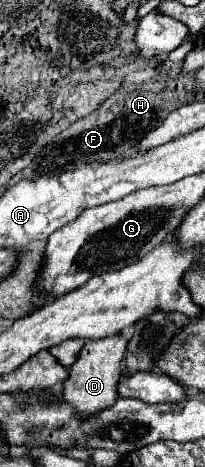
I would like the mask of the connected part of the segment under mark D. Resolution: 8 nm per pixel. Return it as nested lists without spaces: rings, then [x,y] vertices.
[[[120,334],[86,342],[80,358],[70,368],[68,380],[64,382],[64,398],[78,410],[78,414],[82,418],[112,406],[112,402],[118,398],[116,386],[118,386],[118,378],[122,374],[120,360],[124,356],[124,350],[126,350],[126,340]]]

